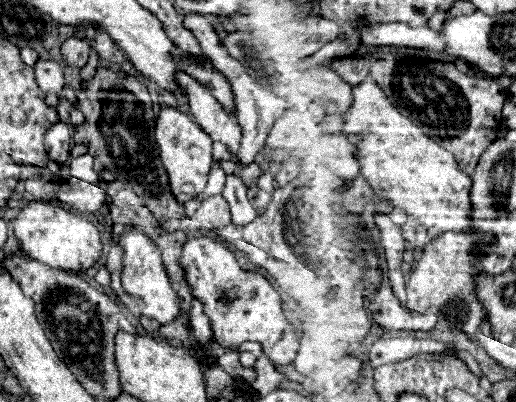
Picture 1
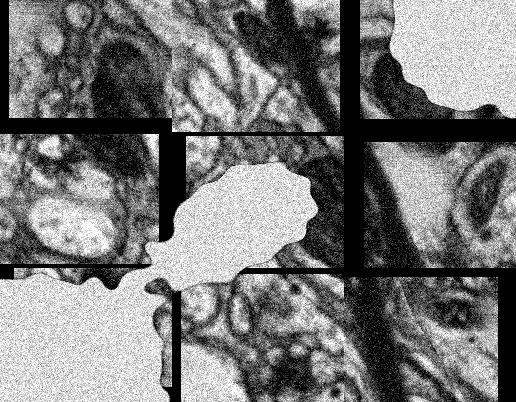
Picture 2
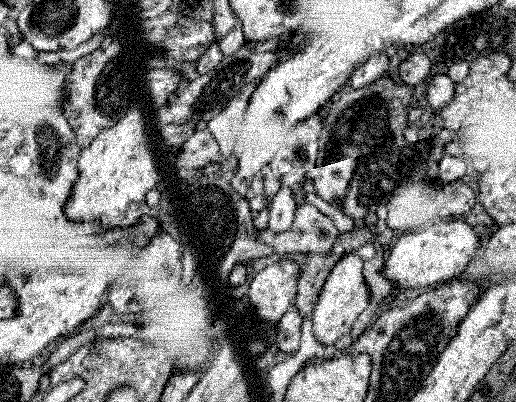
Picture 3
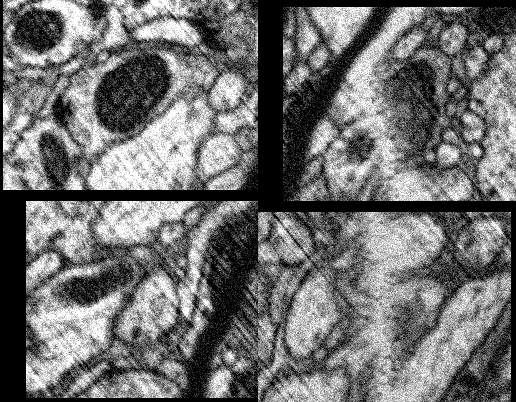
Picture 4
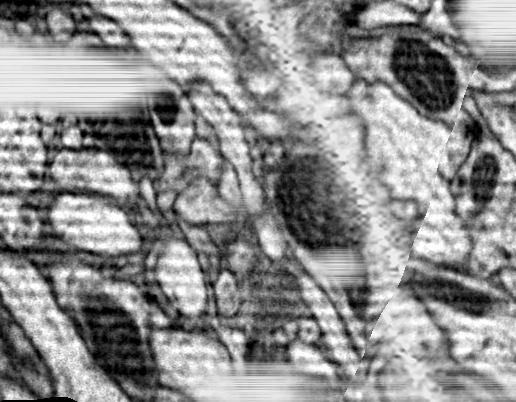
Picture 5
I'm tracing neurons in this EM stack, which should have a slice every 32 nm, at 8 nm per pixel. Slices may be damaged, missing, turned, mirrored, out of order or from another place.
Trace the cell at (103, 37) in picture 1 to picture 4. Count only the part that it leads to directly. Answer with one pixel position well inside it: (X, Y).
(410, 43)

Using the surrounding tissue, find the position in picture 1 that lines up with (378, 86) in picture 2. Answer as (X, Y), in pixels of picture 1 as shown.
(397, 92)

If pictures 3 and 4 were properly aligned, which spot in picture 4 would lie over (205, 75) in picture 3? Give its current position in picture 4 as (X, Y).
(293, 93)

